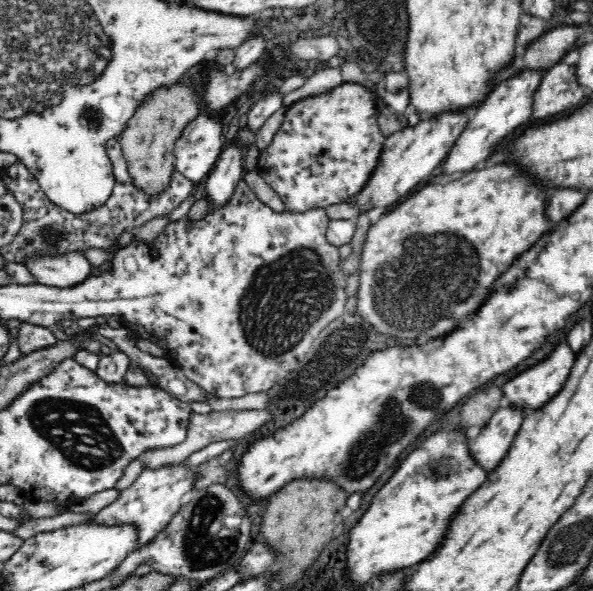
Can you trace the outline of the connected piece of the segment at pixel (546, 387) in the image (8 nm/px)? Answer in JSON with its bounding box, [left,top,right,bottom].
[502,339,574,411]

